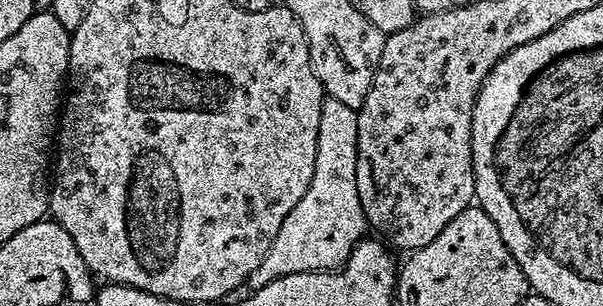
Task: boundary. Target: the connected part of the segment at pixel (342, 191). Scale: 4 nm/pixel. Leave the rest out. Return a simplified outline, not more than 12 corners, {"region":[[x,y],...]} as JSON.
{"region":[[328,97],[314,179],[252,290],[335,271],[369,228],[356,190],[357,110]]}

